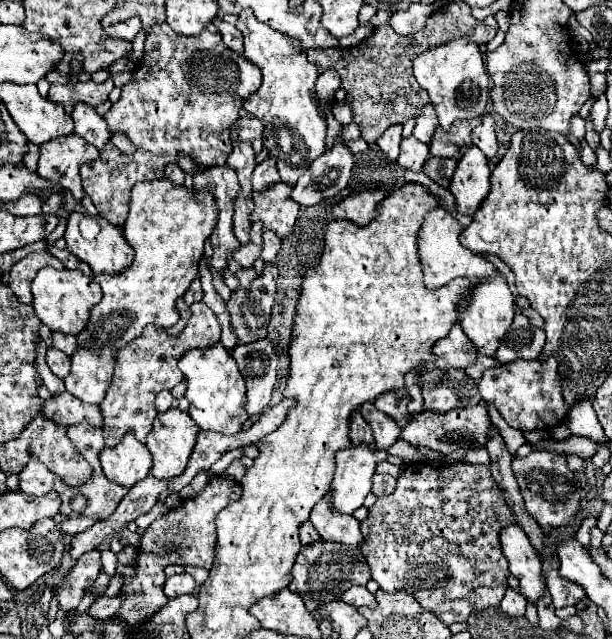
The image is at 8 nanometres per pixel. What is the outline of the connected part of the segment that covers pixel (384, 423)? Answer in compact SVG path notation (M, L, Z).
M364 402L360 406L360 414L370 424L370 428L374 432L374 442L378 448L386 450L388 446L392 446L398 440L400 428L394 424L392 418L388 418L380 410L376 410L376 406L372 402Z

